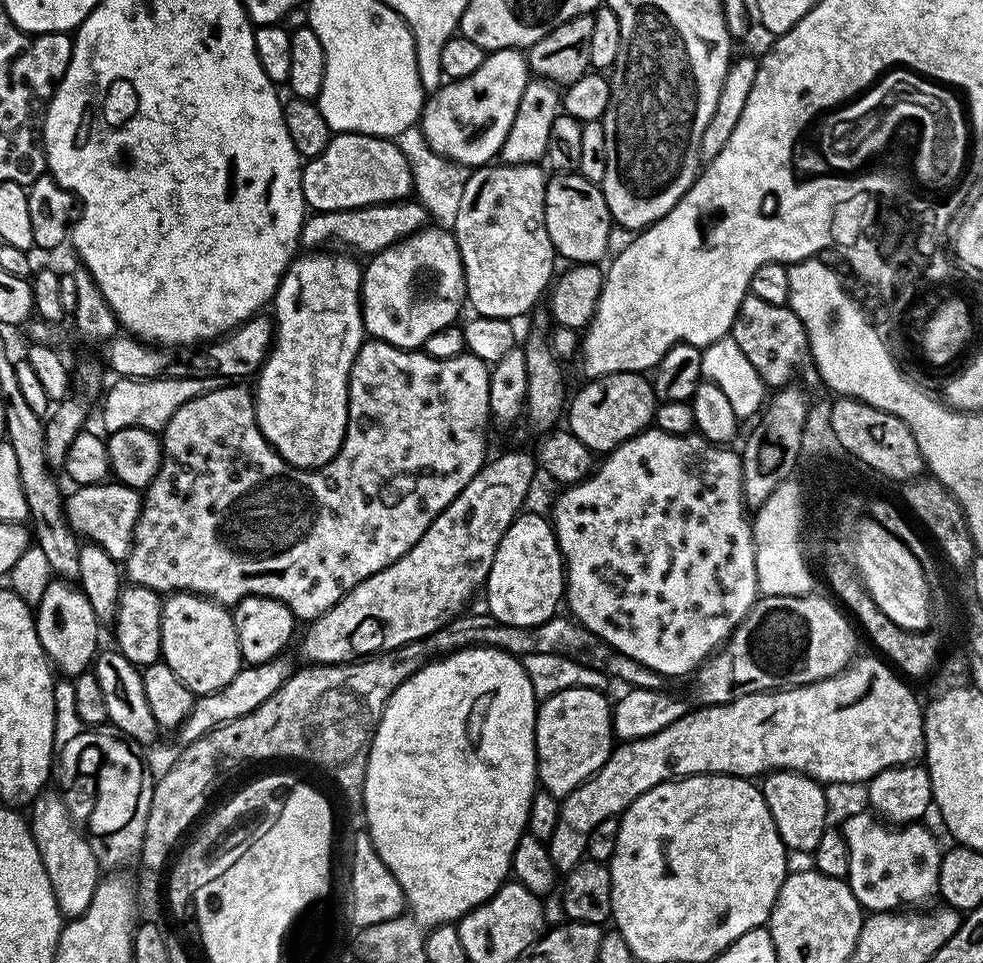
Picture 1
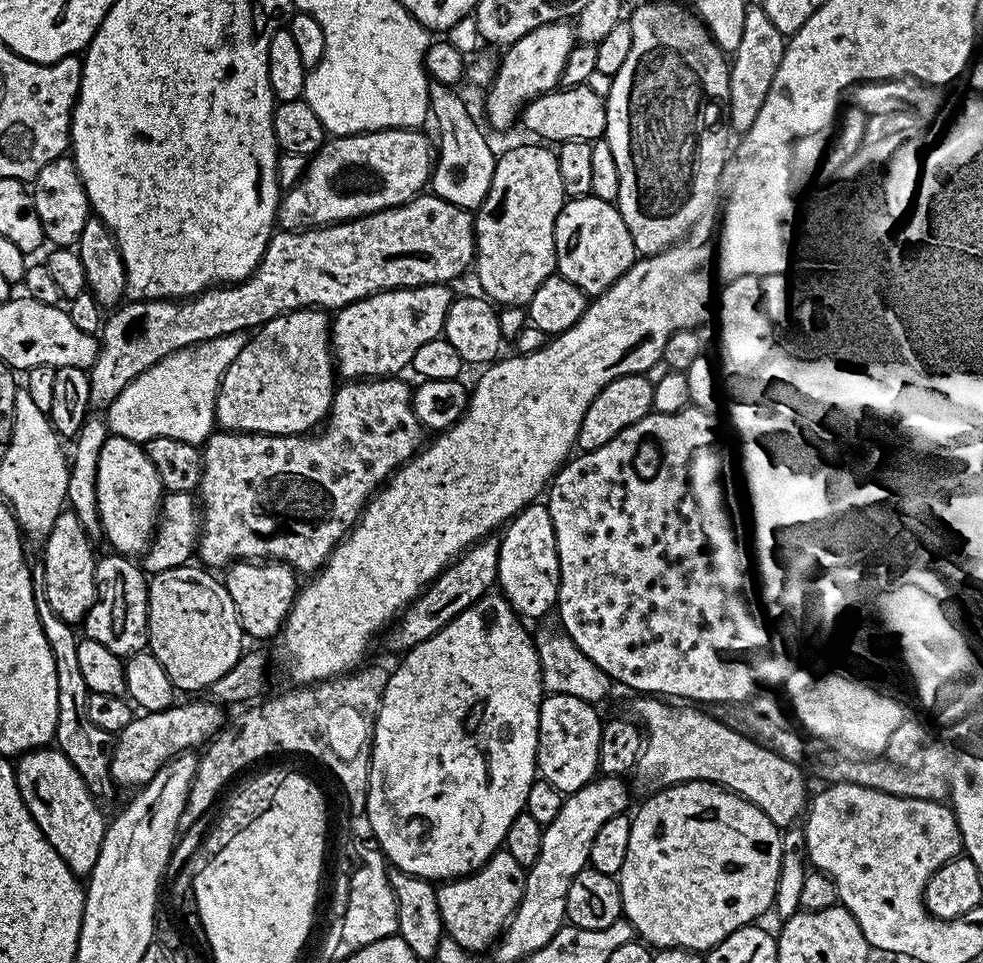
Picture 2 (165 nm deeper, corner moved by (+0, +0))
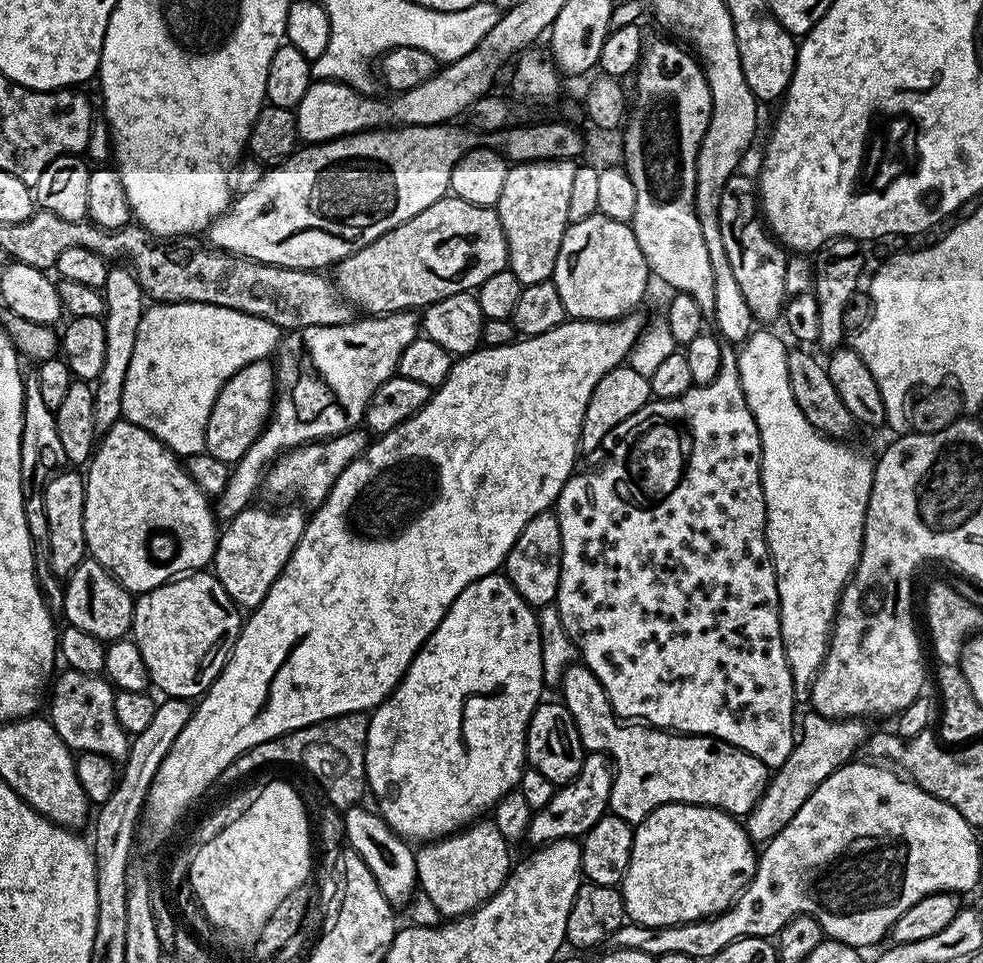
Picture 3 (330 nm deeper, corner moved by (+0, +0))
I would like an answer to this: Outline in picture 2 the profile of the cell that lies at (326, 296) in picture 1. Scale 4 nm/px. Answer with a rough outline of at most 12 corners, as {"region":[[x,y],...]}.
{"region":[[327,311],[261,324],[230,362],[216,424],[299,436],[334,391]]}

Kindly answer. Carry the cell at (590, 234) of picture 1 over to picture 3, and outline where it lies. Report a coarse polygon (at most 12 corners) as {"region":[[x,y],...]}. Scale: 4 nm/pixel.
{"region":[[569,223],[551,281],[571,319],[621,320],[648,292],[631,223]]}

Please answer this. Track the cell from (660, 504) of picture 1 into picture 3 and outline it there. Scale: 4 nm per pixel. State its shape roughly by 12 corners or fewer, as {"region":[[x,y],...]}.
{"region":[[735,351],[554,505],[617,716],[769,770],[798,701]]}

